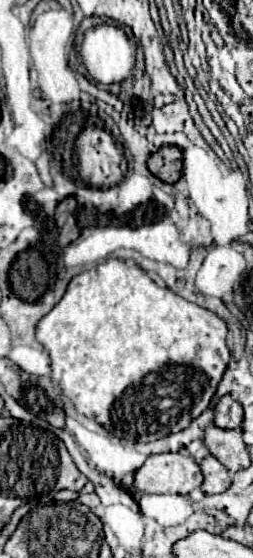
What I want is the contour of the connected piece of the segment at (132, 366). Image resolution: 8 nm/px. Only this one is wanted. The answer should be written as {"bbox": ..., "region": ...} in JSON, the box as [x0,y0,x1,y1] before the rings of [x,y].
{"bbox":[36,257,230,441],"region":[[[116,257],[106,259],[88,271],[82,271],[68,283],[68,289],[62,295],[62,299],[52,307],[52,311],[48,311],[36,323],[36,339],[44,345],[44,349],[50,355],[52,381],[58,383],[62,393],[74,403],[76,411],[86,417],[94,417],[106,431],[110,431],[112,435],[118,435],[122,439],[130,439],[130,441],[156,441],[160,437],[186,429],[210,405],[210,401],[216,393],[216,387],[226,371],[228,359],[230,359],[230,351],[226,347],[226,323],[218,315],[214,315],[212,311],[208,311],[196,303],[190,303],[190,301],[178,297],[168,287],[158,287],[138,265],[128,265],[124,259],[116,259]]]}

